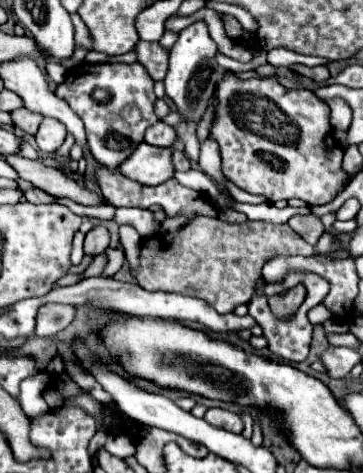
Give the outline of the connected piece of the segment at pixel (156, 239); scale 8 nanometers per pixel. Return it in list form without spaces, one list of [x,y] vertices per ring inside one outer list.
[[[294,215],[288,225],[264,221],[226,223],[216,217],[196,217],[180,233],[156,233],[154,237],[142,241],[140,267],[136,269],[134,277],[146,291],[198,297],[210,303],[218,313],[230,313],[236,305],[248,303],[248,297],[252,297],[252,289],[260,279],[262,265],[268,261],[268,257],[274,257],[276,253],[312,255],[312,245],[316,245],[322,233],[324,227],[314,215]]]

